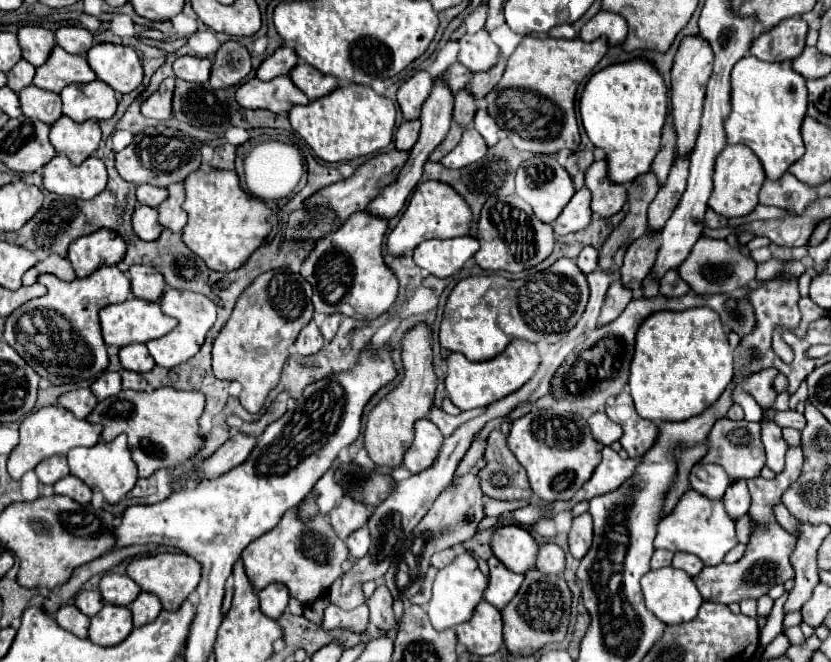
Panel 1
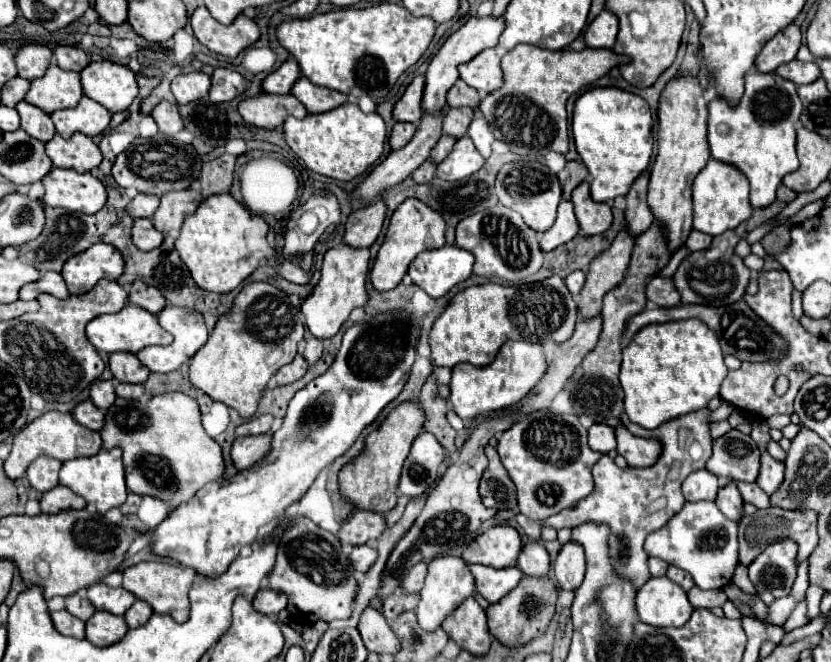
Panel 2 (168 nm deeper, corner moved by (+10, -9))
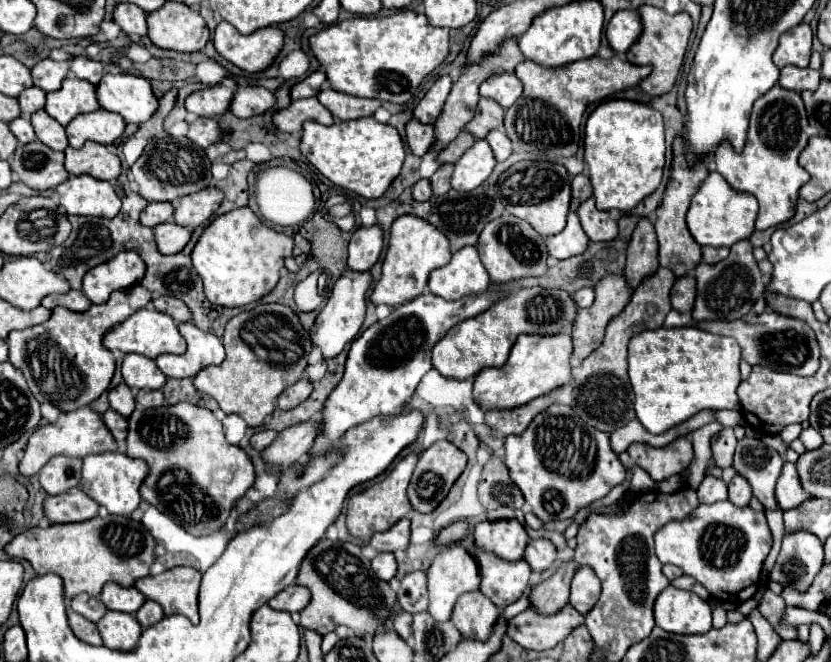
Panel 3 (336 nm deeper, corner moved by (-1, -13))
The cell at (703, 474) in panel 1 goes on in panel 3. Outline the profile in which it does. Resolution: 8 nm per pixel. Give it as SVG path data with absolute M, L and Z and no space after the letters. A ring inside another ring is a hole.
M706 475L698 487L698 499L700 499L700 503L718 503L718 501L728 499L726 491L728 489L726 489L726 483L722 479Z

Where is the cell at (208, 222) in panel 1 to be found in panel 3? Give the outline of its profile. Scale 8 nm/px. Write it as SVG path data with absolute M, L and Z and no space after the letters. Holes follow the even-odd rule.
M240 207L216 217L198 239L192 263L198 271L206 299L220 307L244 307L268 295L284 269L284 259L292 255L294 239L264 225L250 207Z

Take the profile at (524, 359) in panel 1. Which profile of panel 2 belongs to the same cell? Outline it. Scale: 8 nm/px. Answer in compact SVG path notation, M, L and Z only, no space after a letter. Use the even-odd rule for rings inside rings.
M507 341L495 361L487 367L473 367L469 363L455 365L451 369L451 383L449 383L449 401L453 411L463 419L469 421L477 415L485 415L489 411L507 409L521 401L547 371L547 361L541 351L541 345L531 345L527 341Z

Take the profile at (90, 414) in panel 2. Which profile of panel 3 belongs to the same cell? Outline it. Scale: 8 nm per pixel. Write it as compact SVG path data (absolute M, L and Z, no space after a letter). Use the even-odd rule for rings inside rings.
M106 411L104 423L110 429L110 433L114 435L114 439L118 441L118 445L124 445L126 435L128 435L128 421L124 417L120 417L120 413L116 413L116 411Z

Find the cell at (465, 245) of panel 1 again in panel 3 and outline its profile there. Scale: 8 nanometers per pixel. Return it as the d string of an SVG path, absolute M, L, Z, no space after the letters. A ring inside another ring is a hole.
M464 247L452 255L452 261L440 269L434 269L428 281L428 289L442 299L462 299L470 293L488 289L490 275L480 261L476 247Z

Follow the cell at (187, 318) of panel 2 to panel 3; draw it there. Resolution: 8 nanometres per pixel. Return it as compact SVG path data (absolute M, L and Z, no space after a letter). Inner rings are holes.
M180 323L180 335L186 339L188 349L184 355L160 355L156 365L166 377L184 379L194 377L200 369L210 365L220 365L224 361L224 347L222 341L212 335L200 331L194 323Z

